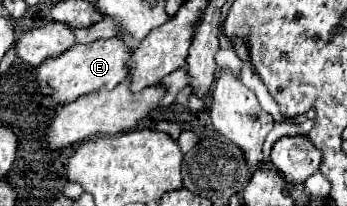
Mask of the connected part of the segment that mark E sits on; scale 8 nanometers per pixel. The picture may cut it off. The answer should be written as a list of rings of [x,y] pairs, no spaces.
[[[119,37],[101,39],[93,45],[73,45],[59,57],[49,57],[35,71],[35,81],[39,93],[45,97],[53,97],[57,103],[71,103],[77,97],[95,93],[99,89],[113,89],[121,81],[127,79],[127,59],[131,51]]]

